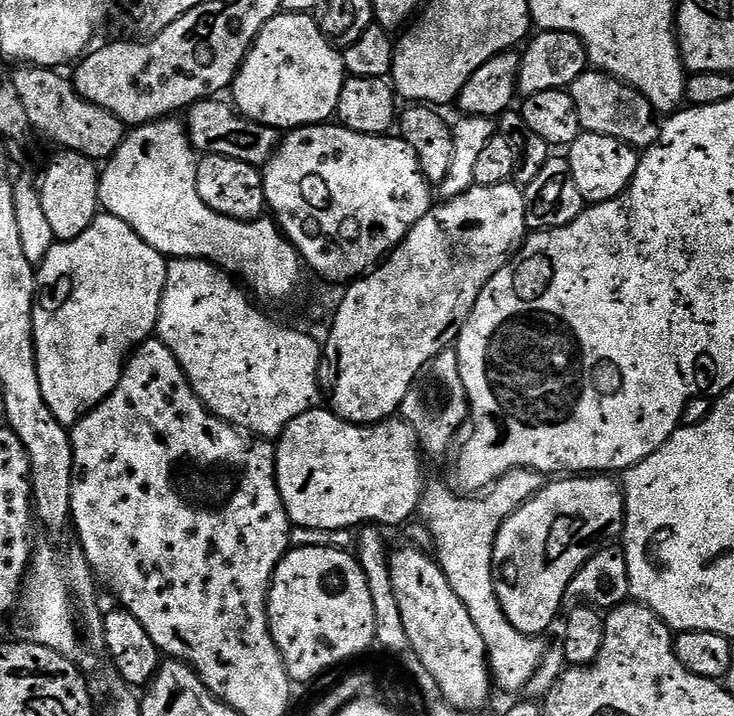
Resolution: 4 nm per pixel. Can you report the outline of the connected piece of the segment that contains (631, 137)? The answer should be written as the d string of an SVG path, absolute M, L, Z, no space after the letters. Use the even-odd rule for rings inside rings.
M589 70L572 83L574 106L578 106L581 129L594 134L606 134L606 138L618 138L630 147L643 150L649 148L660 136L661 125L656 124L658 113L638 89L624 84L608 72Z

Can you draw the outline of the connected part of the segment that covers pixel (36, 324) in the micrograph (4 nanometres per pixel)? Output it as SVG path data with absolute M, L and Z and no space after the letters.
M107 214L97 215L94 223L78 238L53 243L46 258L39 261L36 269L36 301L32 311L32 337L36 339L36 365L38 366L38 382L42 382L42 398L46 398L46 406L50 406L50 414L54 414L54 418L58 418L60 424L71 426L78 423L83 416L96 409L120 385L124 365L128 363L129 356L136 351L137 346L155 333L156 324L160 320L160 303L167 273L168 260L161 252L154 250L154 246L146 243L130 225L122 222L122 218Z

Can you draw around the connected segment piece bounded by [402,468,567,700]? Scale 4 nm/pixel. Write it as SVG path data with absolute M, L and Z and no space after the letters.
M515 468L496 480L487 493L468 497L457 496L450 486L449 489L444 483L429 479L417 508L418 518L426 527L416 520L406 524L402 530L407 539L405 541L420 551L431 551L434 542L437 564L453 587L454 594L466 606L474 626L486 643L489 671L495 687L510 694L526 687L527 697L532 700L544 699L565 671L567 661L564 643L556 641L545 654L545 641L541 637L523 635L514 630L498 602L493 580L493 548L505 518L540 492L545 483L541 473L529 468Z

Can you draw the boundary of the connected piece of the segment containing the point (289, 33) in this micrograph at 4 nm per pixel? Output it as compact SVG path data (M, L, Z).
M284 12L262 26L244 65L232 81L230 100L236 111L248 120L281 130L304 128L308 124L323 124L336 116L338 98L342 94L345 79L343 55L328 43L315 19L303 12Z

